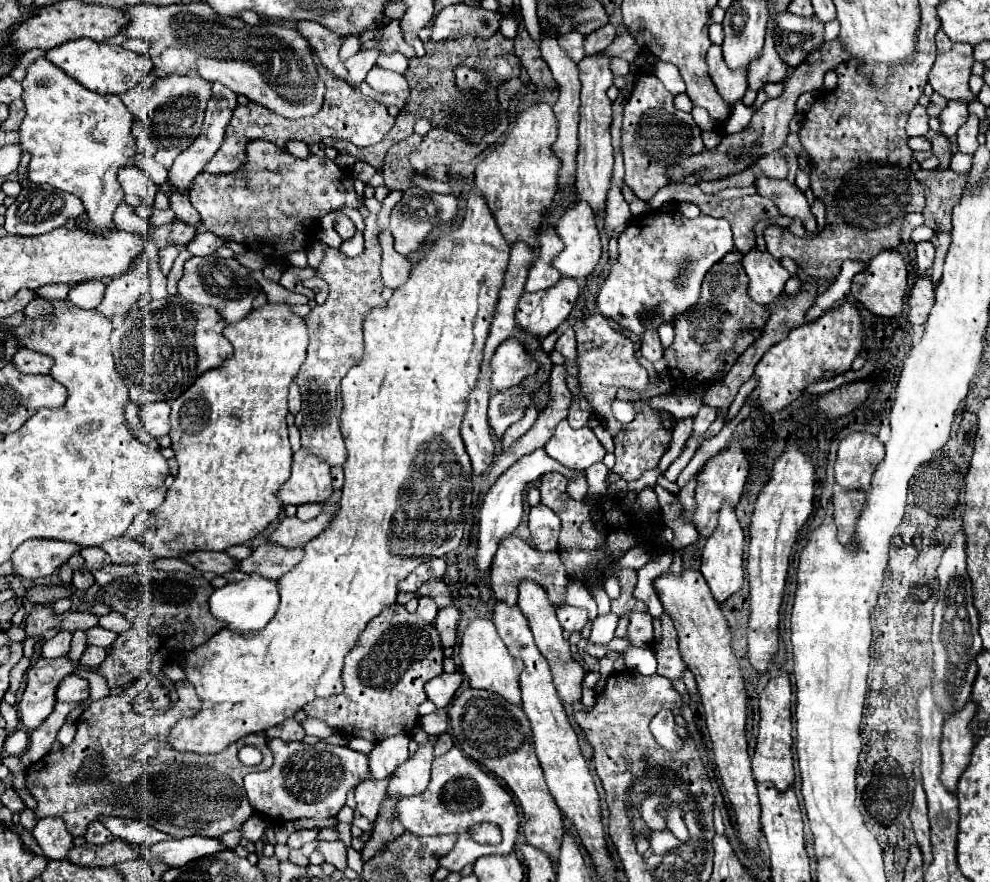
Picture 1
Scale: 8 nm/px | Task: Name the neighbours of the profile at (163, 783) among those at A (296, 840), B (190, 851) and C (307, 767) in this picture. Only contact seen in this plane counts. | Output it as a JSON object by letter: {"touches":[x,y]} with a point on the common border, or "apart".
{"A":"apart","B":{"touches":[194,835]},"C":{"touches":[257,772]}}

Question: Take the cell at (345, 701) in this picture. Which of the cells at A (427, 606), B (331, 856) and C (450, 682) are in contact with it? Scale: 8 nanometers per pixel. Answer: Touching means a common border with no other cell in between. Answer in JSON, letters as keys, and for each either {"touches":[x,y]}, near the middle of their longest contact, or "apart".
{"A":{"touches":[423,618]},"B":"apart","C":{"touches":[428,681]}}

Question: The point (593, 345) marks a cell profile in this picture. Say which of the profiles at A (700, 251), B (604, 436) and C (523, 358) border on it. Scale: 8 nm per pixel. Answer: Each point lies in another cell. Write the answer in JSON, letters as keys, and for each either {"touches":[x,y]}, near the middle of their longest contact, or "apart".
{"A":{"touches":[605,317]},"B":{"touches":[607,428]},"C":"apart"}

